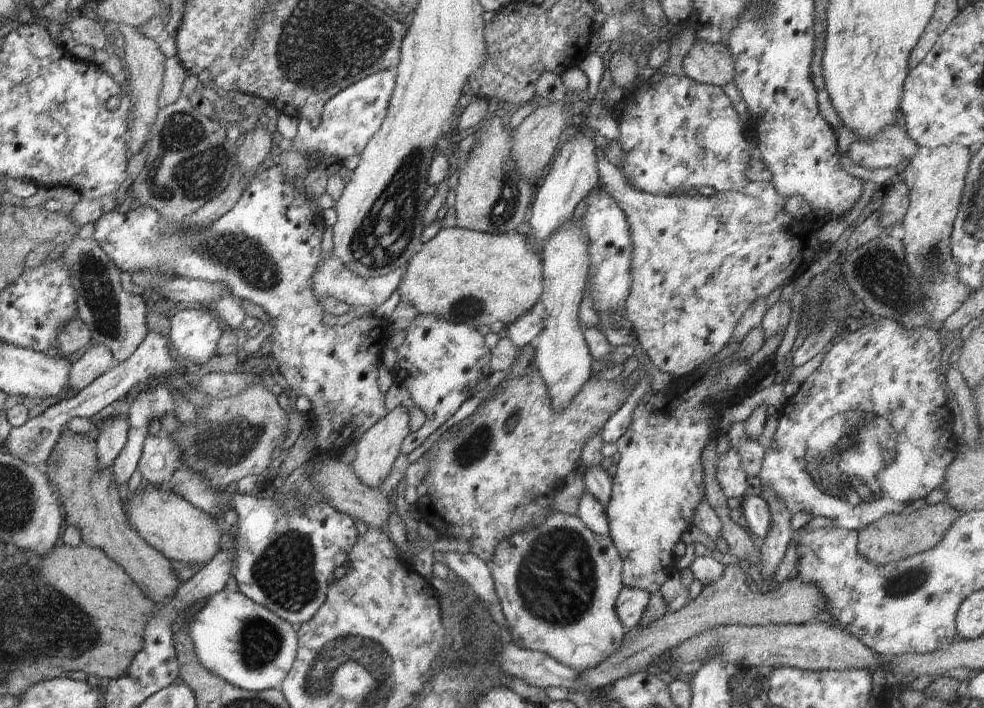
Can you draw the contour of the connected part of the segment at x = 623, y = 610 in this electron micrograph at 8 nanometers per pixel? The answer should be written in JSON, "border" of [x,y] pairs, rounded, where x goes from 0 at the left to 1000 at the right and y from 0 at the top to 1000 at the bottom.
{"border":[[[634,829],[630,835],[625,850],[625,863],[637,890],[646,886],[653,873],[661,843],[657,835],[640,829]]]}

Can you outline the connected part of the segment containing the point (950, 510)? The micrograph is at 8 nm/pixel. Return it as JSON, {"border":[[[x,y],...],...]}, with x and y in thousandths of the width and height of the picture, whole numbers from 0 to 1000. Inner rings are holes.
{"border":[[[961,709],[939,713],[926,726],[902,725],[872,751],[871,777],[888,798],[899,798],[907,792],[918,791],[921,787],[948,775],[978,725]]]}

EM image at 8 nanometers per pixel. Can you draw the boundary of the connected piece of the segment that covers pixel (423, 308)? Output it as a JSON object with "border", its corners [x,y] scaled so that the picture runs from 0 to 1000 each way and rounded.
{"border":[[[470,321],[447,323],[444,332],[417,366],[408,393],[408,421],[419,428],[427,445],[442,444],[445,449],[482,462],[502,455],[514,460],[539,438],[546,438],[552,414],[552,376],[546,347],[535,332],[526,329],[498,331]]]}

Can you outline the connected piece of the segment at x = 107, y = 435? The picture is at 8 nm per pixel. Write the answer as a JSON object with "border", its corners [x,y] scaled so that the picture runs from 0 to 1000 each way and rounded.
{"border":[[[117,586],[101,599],[97,617],[103,662],[114,657],[117,644],[126,633],[130,606],[131,596],[129,590],[122,586]]]}

